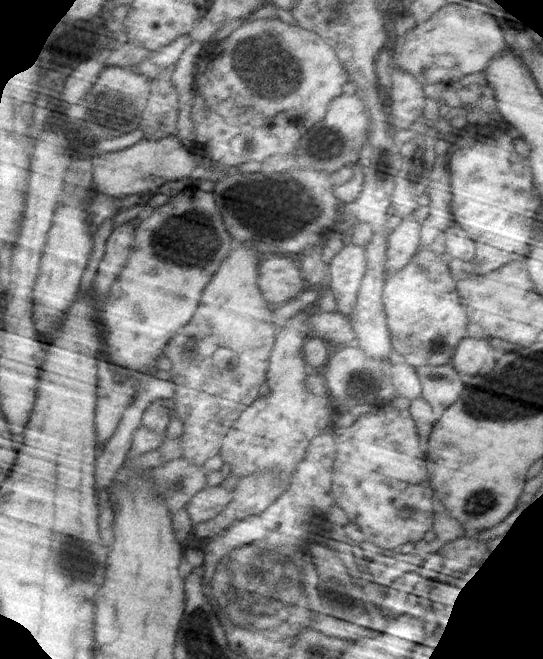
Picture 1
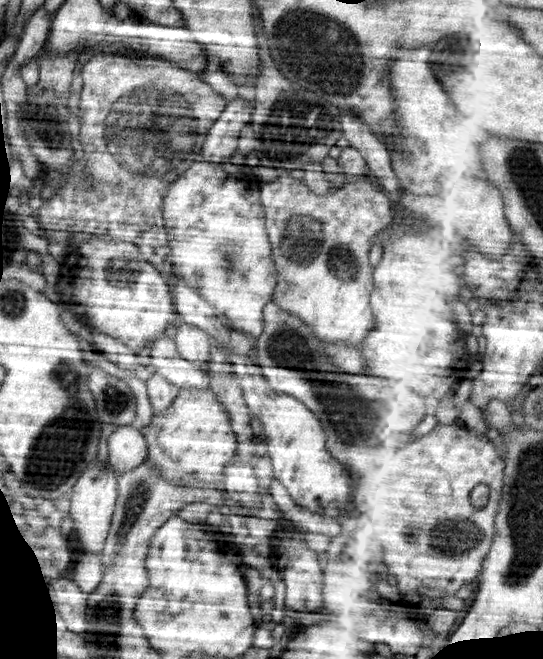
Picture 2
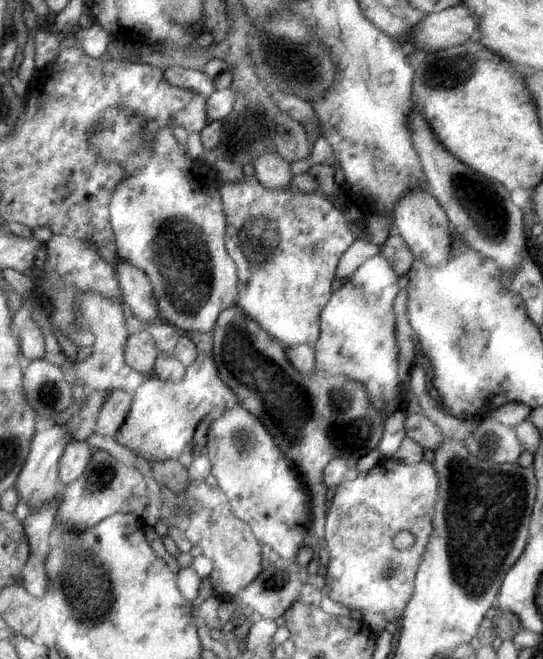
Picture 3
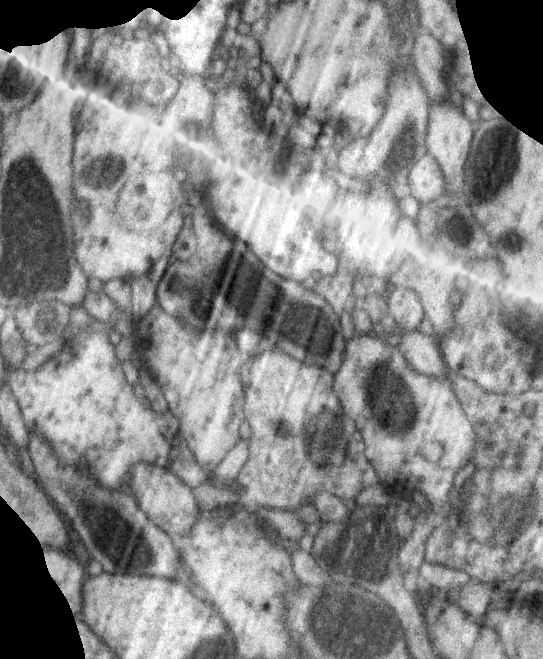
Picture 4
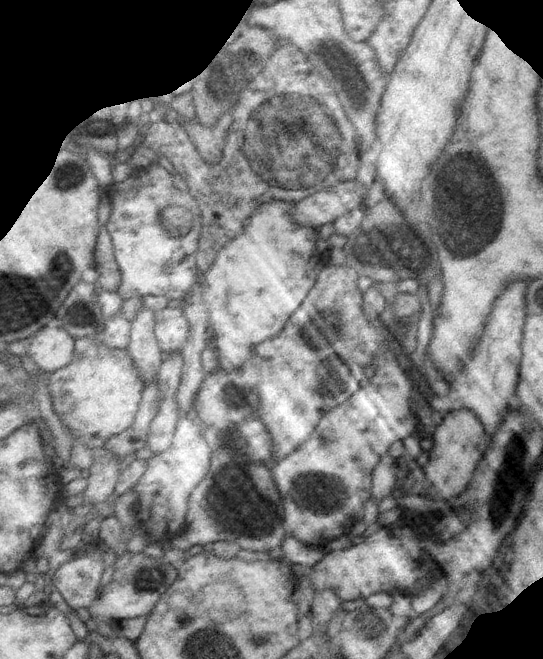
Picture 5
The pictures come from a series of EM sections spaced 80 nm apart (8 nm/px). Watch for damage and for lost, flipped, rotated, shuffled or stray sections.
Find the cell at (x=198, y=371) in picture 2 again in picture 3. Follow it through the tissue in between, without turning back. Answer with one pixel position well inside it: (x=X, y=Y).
(x=106, y=369)

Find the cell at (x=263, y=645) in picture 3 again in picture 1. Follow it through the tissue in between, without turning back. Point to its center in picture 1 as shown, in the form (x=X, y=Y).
(x=457, y=38)

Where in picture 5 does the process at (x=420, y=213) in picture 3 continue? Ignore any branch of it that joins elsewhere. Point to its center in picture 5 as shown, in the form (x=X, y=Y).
(x=459, y=443)

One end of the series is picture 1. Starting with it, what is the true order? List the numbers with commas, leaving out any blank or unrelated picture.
1, 5, 2, 4, 3

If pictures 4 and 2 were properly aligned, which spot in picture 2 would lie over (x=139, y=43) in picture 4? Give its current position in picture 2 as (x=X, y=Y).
(x=370, y=640)

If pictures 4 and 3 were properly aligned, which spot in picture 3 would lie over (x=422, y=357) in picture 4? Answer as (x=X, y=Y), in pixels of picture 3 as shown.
(x=143, y=298)

